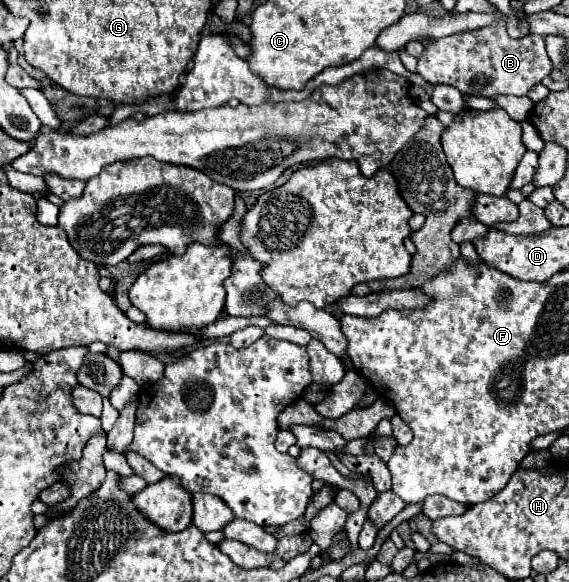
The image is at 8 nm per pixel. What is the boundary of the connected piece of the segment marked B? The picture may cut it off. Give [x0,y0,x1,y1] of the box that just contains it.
[417,22,551,98]

